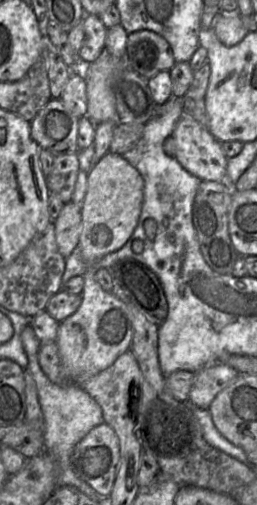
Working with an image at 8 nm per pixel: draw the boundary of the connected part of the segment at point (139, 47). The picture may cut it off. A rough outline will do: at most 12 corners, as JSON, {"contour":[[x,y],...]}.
{"contour":[[128,34],[126,56],[142,77],[176,63],[167,40]]}

